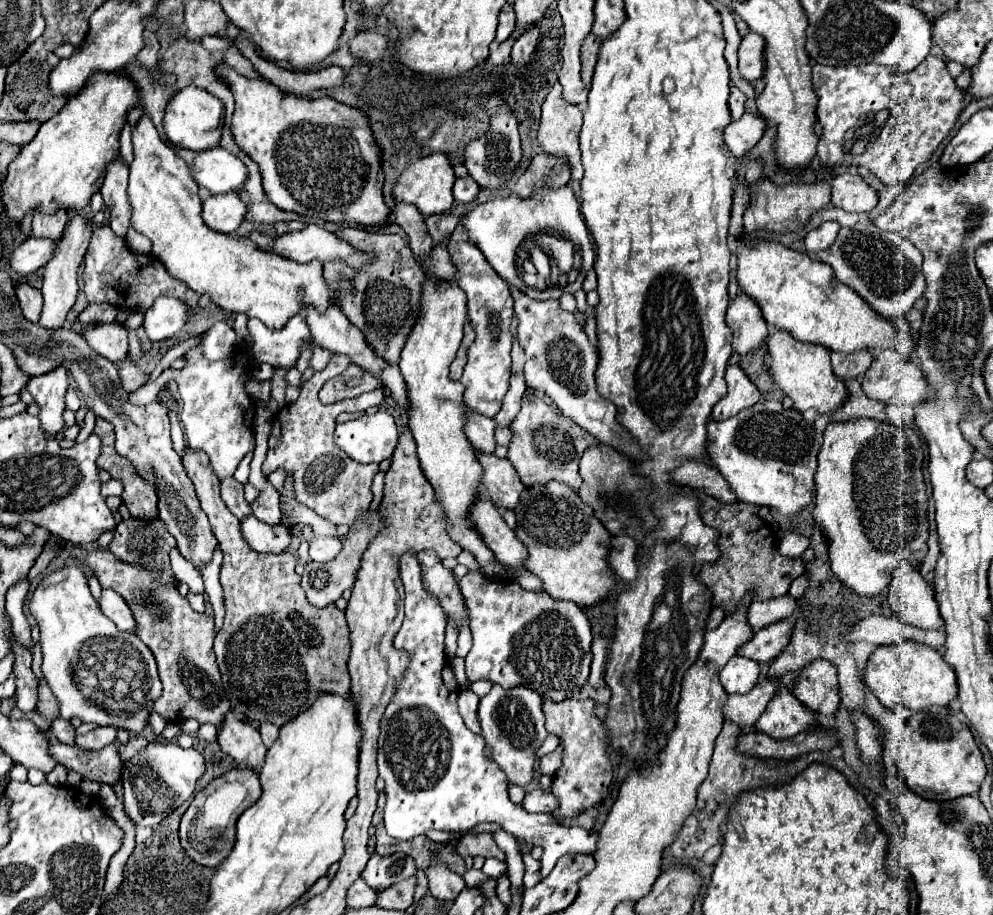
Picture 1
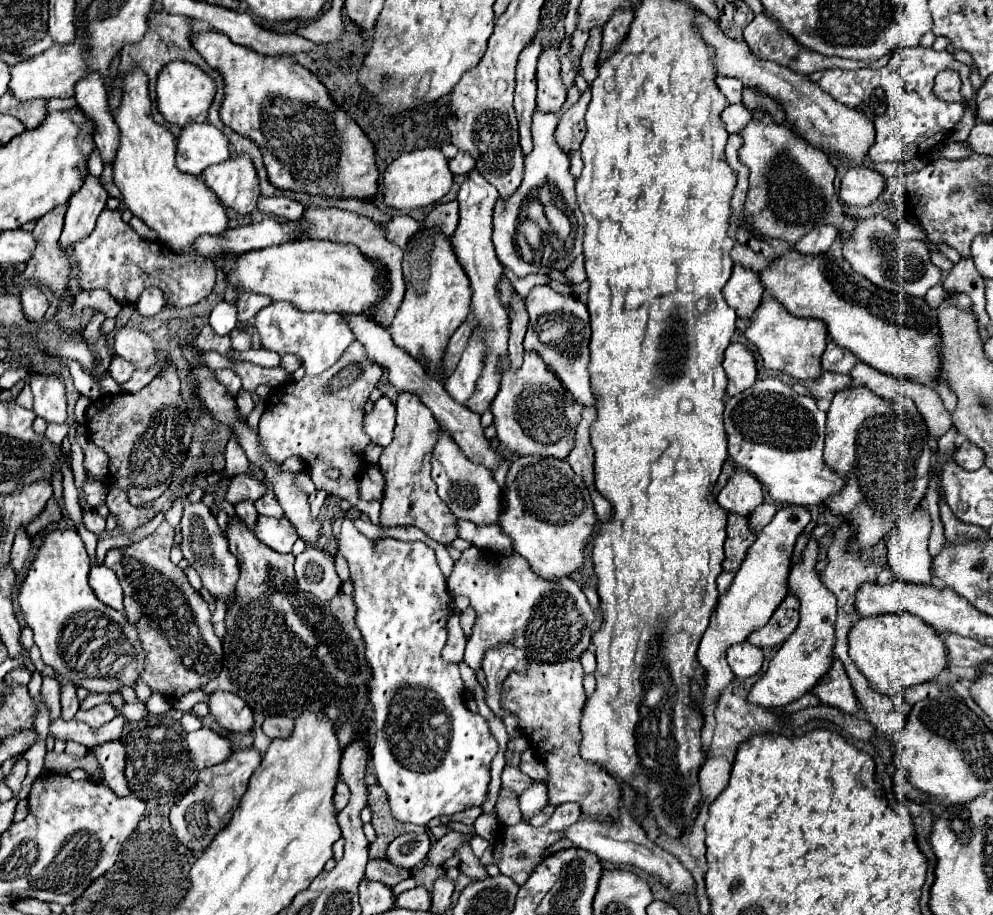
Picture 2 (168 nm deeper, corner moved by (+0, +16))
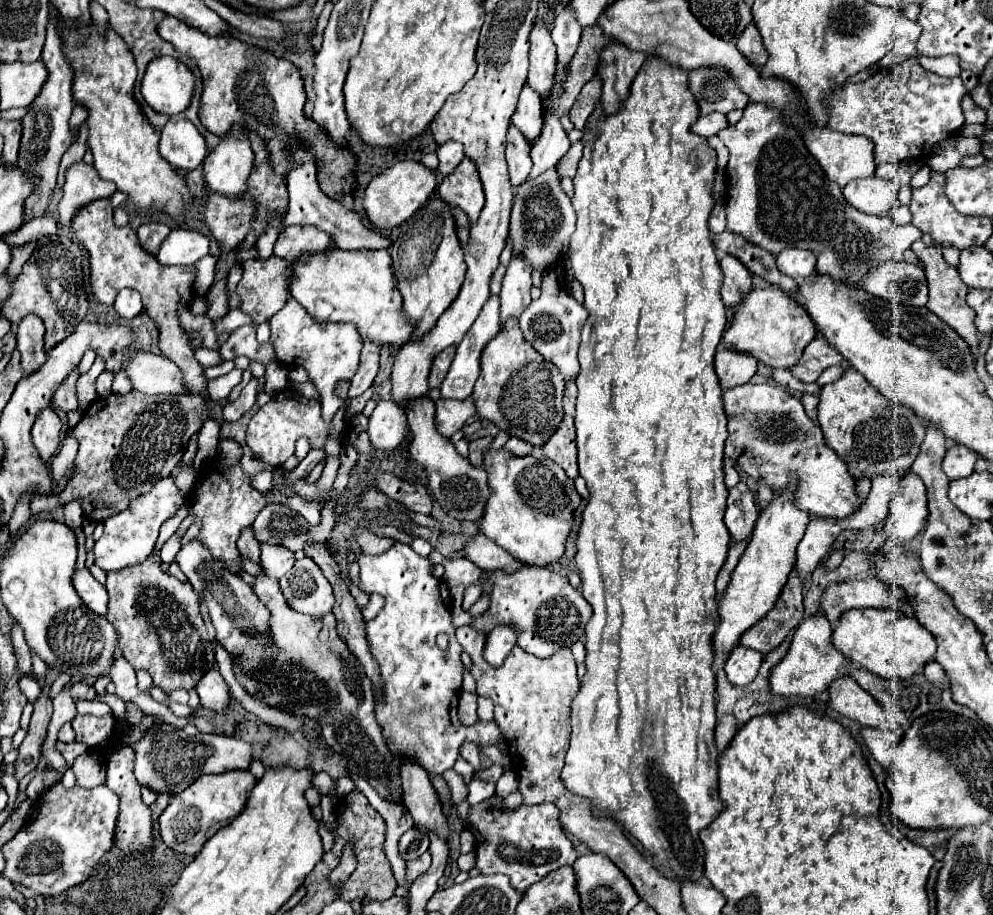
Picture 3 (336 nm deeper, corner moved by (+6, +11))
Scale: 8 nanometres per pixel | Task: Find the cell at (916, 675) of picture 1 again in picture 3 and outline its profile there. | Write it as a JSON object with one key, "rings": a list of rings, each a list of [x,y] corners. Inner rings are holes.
{"rings":[[[854,609],[840,617],[840,625],[832,633],[832,643],[858,667],[882,679],[912,679],[926,663],[934,659],[934,635],[914,617],[898,613],[898,609]]]}

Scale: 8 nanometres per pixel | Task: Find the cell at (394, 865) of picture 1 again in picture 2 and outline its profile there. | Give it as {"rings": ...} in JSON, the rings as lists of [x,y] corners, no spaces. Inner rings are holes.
{"rings":[[[402,834],[388,846],[388,860],[394,866],[412,870],[420,864],[430,850],[430,836],[422,834]]]}

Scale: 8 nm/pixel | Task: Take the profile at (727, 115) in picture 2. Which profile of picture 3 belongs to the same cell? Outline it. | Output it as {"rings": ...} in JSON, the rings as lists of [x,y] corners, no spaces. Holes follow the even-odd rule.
{"rings":[[[712,113],[712,115],[708,115],[708,117],[700,117],[700,119],[694,123],[692,131],[698,133],[698,135],[702,135],[702,137],[710,137],[710,135],[720,133],[720,131],[726,129],[726,127],[728,127],[726,115],[722,115],[722,113]]]}

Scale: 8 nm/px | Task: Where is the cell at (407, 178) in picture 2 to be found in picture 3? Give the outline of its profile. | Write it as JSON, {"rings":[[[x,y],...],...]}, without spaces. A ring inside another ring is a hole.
{"rings":[[[398,161],[396,165],[376,175],[366,189],[364,209],[368,213],[370,223],[380,231],[390,231],[392,227],[406,221],[412,213],[416,213],[424,203],[428,203],[428,199],[436,191],[436,185],[438,183],[434,171],[424,167],[420,161]]]}

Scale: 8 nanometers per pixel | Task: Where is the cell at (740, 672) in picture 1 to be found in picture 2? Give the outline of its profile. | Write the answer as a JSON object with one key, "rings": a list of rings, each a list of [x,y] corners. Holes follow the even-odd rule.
{"rings":[[[748,642],[734,644],[728,650],[728,664],[730,664],[734,676],[738,676],[738,678],[750,678],[750,676],[758,674],[762,668],[762,662],[764,662],[762,650]]]}

